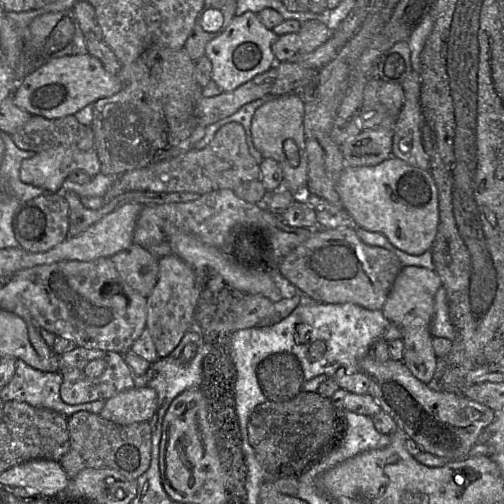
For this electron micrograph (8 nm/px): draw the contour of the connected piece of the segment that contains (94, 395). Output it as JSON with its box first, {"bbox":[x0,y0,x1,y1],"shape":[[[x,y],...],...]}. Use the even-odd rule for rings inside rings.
{"bbox":[58,346,135,404],"shape":[[[77,346],[73,350],[58,356],[59,373],[63,377],[60,396],[67,404],[84,404],[97,400],[108,400],[120,392],[135,387],[133,373],[120,353]],[[92,360],[103,360],[106,363],[105,370],[96,378],[89,378],[84,373],[85,366]]]}

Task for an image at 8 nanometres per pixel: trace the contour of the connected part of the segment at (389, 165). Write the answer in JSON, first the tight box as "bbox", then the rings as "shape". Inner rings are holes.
{"bbox":[336,154,438,255],"shape":[[[393,154],[374,166],[345,165],[336,183],[342,207],[350,214],[356,227],[383,234],[396,248],[419,255],[430,250],[438,226],[437,189],[430,171],[411,165]]]}

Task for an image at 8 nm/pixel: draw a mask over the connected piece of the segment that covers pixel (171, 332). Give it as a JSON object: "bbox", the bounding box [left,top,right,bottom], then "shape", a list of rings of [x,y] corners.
{"bbox":[146,253,203,358],"shape":[[[172,253],[159,259],[158,280],[147,297],[146,328],[150,331],[160,358],[168,357],[184,334],[194,326],[194,313],[200,297],[200,288],[203,288],[201,277],[196,277],[192,267],[179,256]]]}

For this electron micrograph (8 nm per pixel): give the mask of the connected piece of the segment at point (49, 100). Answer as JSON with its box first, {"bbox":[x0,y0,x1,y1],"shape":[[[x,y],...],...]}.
{"bbox":[11,53,121,119],"shape":[[[87,53],[49,60],[19,82],[11,96],[13,103],[30,115],[56,119],[74,115],[88,104],[118,93],[121,88],[119,78],[107,72],[99,59]]]}

